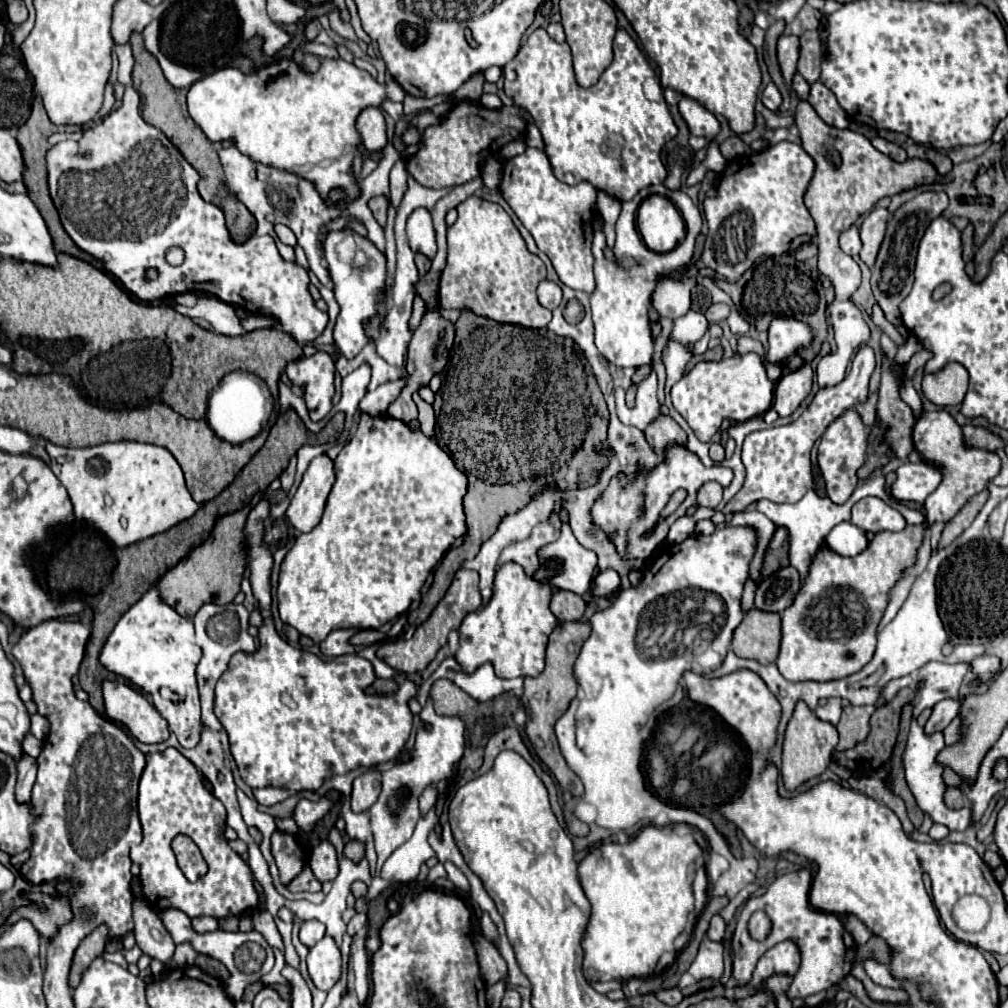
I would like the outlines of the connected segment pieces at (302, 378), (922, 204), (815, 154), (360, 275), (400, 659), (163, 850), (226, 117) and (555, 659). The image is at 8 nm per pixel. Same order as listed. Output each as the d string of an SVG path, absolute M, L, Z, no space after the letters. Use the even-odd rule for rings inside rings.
M317 351L311 357L295 359L287 365L285 371L291 383L303 387L303 399L307 401L311 419L323 419L331 411L331 397L335 393L335 363L331 361L329 353Z
M923 191L923 193L917 193L911 201L899 207L895 215L889 217L887 233L879 249L879 255L877 255L877 263L871 269L873 273L871 287L873 287L873 295L877 303L885 311L887 321L891 321L893 325L901 323L901 315L897 307L909 295L911 285L913 285L913 267L915 267L915 255L917 255L919 241L925 229L929 227L929 223L937 219L945 209L947 209L947 195L943 191Z
M803 99L797 101L797 107L795 107L795 125L801 135L801 147L813 157L817 165L815 175L805 193L805 205L817 223L819 271L825 277L829 277L835 289L835 299L827 307L827 323L833 327L837 349L821 357L815 369L815 379L823 389L823 387L835 387L845 379L853 353L859 347L863 347L871 337L869 325L863 321L863 313L851 301L851 295L861 283L861 271L859 271L859 265L853 261L853 257L841 251L837 243L839 233L851 227L851 223L855 223L859 215L871 211L871 207L881 197L895 195L905 189L913 189L917 183L931 183L935 181L937 173L931 163L919 161L919 159L907 159L905 163L895 163L887 155L879 153L865 135L855 133L851 129L829 127L815 113L815 109Z
M331 231L327 233L325 241L323 241L323 255L329 263L329 275L333 279L333 291L335 291L335 299L341 307L335 329L333 329L333 337L335 337L335 345L337 349L347 357L353 359L363 345L369 341L365 337L365 323L377 313L377 305L381 299L381 287L385 281L385 255L377 251L377 247L367 241L365 237L357 237L351 231ZM345 239L353 239L357 245L357 253L353 257L353 261L339 261L339 253L337 253L337 245Z
M459 569L455 573L455 579L451 583L451 587L447 589L445 597L439 601L439 605L433 609L431 617L417 627L415 635L409 641L395 641L395 643L385 643L377 649L377 657L381 661L385 661L387 665L391 665L395 671L399 673L419 673L423 671L435 657L435 653L439 651L439 647L443 647L447 643L447 635L453 629L459 629L463 617L471 611L477 611L481 607L481 593L479 593L479 575L477 571L469 571L469 569Z
M169 747L161 753L147 753L147 765L145 771L141 775L139 781L139 819L143 825L143 841L135 847L131 847L131 861L141 865L141 883L143 883L143 895L149 901L149 907L153 911L163 911L169 907L181 909L185 911L189 917L199 917L199 915L209 915L215 919L223 919L223 917L241 917L243 913L251 913L259 907L259 893L255 889L255 879L253 879L253 871L251 867L239 857L239 853L235 853L225 835L223 835L223 827L225 827L225 807L223 803L219 803L219 799L215 799L205 787L203 781L195 769L195 765L185 759L177 749ZM175 835L189 835L195 845L201 849L203 859L209 865L207 875L203 875L199 881L189 883L185 879L185 875L181 873L175 855L171 851L171 841Z
M285 59L251 75L243 75L235 67L219 69L191 85L187 93L187 107L191 119L201 127L209 141L217 143L223 139L233 139L239 151L249 155L251 159L313 181L323 197L333 187L343 187L349 197L357 197L357 187L351 177L351 161L359 145L355 119L365 107L379 107L385 95L393 101L403 101L405 91L397 81L379 85L367 71L343 59L323 61L315 73L307 73L295 61Z
M569 621L569 623L561 623L559 627L555 627L555 631L549 637L549 645L547 645L547 665L545 671L539 677L525 677L525 691L523 691L523 707L529 713L525 731L527 737L535 749L535 753L539 755L539 759L553 771L553 775L557 777L559 785L563 787L563 791L571 793L573 797L581 797L583 795L583 783L581 779L567 767L557 739L555 739L555 731L553 725L555 721L563 715L563 711L567 711L571 699L577 693L577 683L575 683L575 675L573 675L573 663L581 651L583 641L587 639L587 635L591 633L589 623L583 621Z

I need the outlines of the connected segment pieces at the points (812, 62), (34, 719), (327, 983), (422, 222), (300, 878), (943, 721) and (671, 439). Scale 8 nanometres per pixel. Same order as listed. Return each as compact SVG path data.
M805 31L801 35L801 57L797 71L805 77L807 83L819 79L821 65L821 35L819 31Z
M39 713L31 715L31 733L33 733L39 741L43 741L43 739L47 737L47 733L49 733L49 721L47 721L43 715L39 715Z
M325 935L315 947L309 949L307 955L309 975L317 989L329 991L341 977L341 953L335 941Z
M415 209L407 219L407 237L409 245L415 253L423 253L429 259L435 257L437 243L435 243L435 229L431 223L431 215L427 209Z
M305 861L301 873L299 873L287 887L289 887L289 891L291 892L307 891L315 893L321 891L321 882L315 879L315 875L311 873L311 867L309 867L307 861Z
M943 699L943 701L939 701L933 707L933 713L931 713L929 721L923 727L927 731L927 735L943 731L953 721L953 717L959 713L959 707L961 707L959 699Z
M659 415L657 421L645 429L645 437L657 455L667 451L667 447L675 443L679 443L681 447L687 445L687 433L667 415Z

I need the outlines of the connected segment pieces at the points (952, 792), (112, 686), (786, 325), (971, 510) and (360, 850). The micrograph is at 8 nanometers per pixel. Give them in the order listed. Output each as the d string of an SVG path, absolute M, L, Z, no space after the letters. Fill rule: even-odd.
M949 787L947 793L945 793L945 803L947 803L951 809L961 809L961 807L965 805L965 797L963 797L961 789Z
M102 683L105 716L123 723L141 743L163 743L169 739L169 725L159 711L133 687L125 683Z
M775 317L769 325L767 359L773 363L783 363L799 347L809 345L811 339L813 331L805 323L789 317Z
M983 489L981 493L977 493L973 499L969 499L967 501L967 505L947 523L947 527L945 527L945 531L943 531L943 535L941 535L941 541L939 541L939 545L941 547L945 547L945 545L949 545L955 537L959 537L969 525L971 525L971 521L975 519L975 515L981 511L981 507L985 505L985 501L987 501L987 497L989 497L989 491L987 489Z
M349 841L349 843L345 843L343 855L347 855L347 857L349 857L349 859L353 859L353 861L357 861L359 857L363 857L363 855L365 855L365 847L363 847L363 843L361 843L361 841Z

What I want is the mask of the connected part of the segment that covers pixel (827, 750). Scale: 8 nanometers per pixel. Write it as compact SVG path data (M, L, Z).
M803 701L795 705L795 713L785 729L785 741L783 741L783 763L781 763L781 775L787 789L795 789L797 785L805 783L807 779L813 779L821 775L827 765L831 763L831 753L837 745L837 729L829 721L821 721Z

